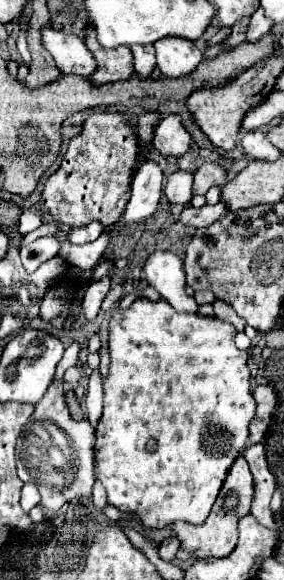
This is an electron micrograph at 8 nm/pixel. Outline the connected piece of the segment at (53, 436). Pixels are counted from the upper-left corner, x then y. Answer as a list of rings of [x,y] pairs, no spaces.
[[[73,341],[65,349],[65,355],[56,367],[55,377],[47,393],[41,401],[35,403],[33,421],[23,427],[21,437],[17,441],[17,475],[21,481],[31,481],[39,487],[41,507],[49,511],[59,511],[63,503],[71,501],[73,497],[91,495],[91,487],[95,482],[95,429],[87,419],[73,421],[69,417],[69,409],[63,395],[63,373],[69,367],[77,365],[79,351],[79,341]]]

